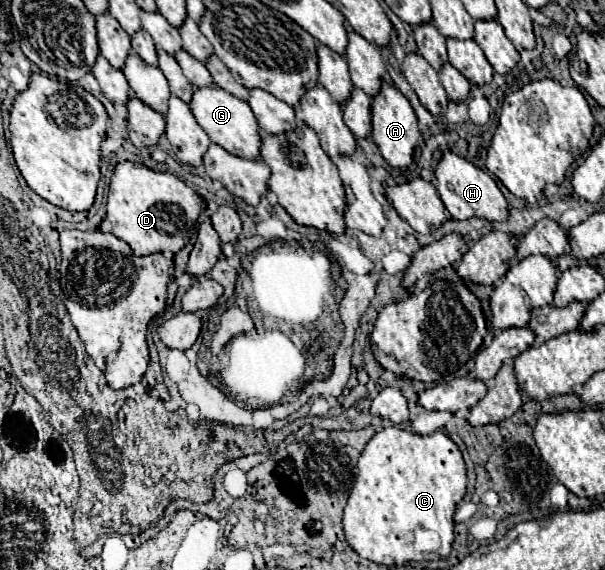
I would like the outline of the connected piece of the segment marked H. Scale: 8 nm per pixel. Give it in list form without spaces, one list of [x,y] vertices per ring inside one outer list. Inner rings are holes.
[[[445,153],[439,167],[435,169],[435,177],[437,177],[437,191],[441,201],[445,203],[447,211],[451,213],[453,219],[457,221],[465,221],[465,219],[487,219],[489,223],[501,223],[507,221],[509,217],[509,209],[507,209],[507,201],[501,193],[501,189],[497,187],[497,183],[485,173],[481,171],[477,165],[469,163],[467,159],[455,155],[455,153]]]

